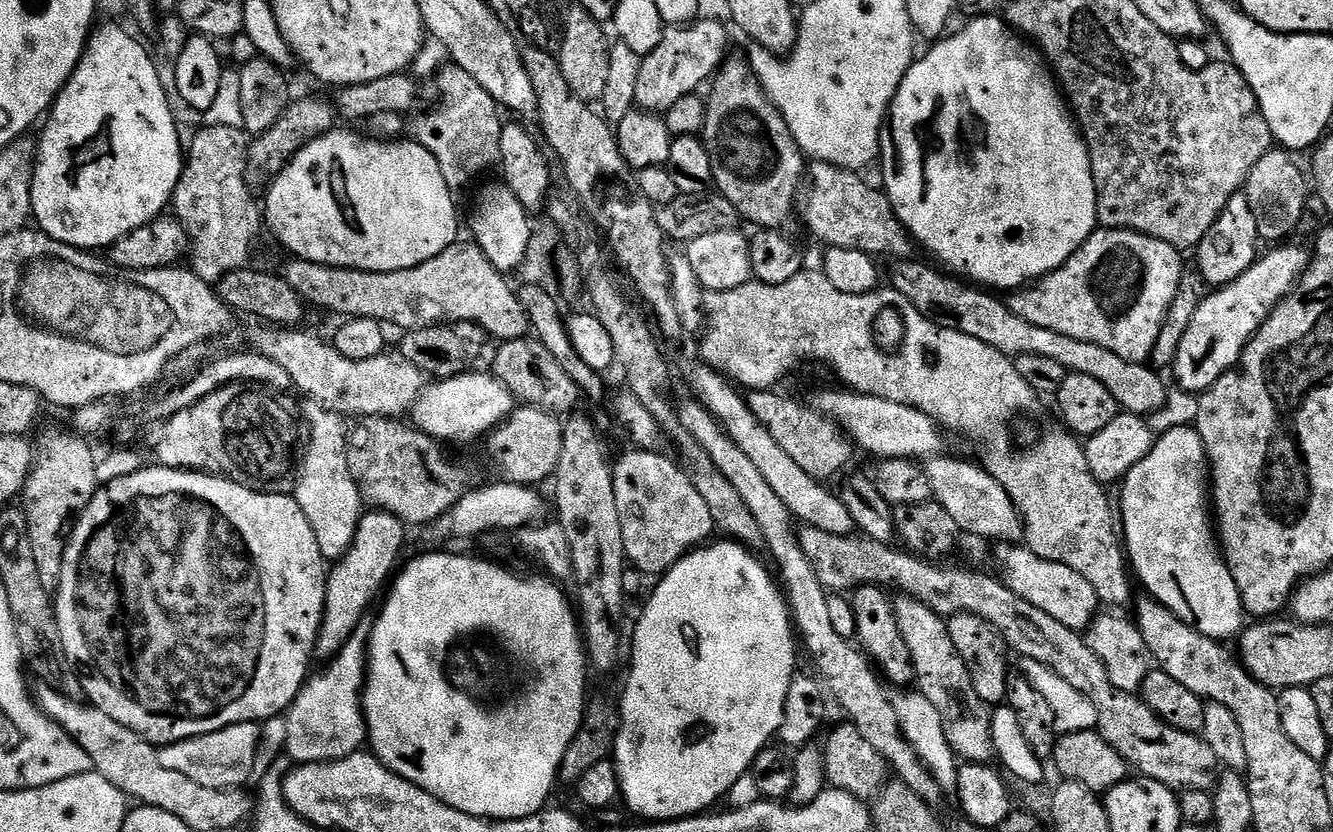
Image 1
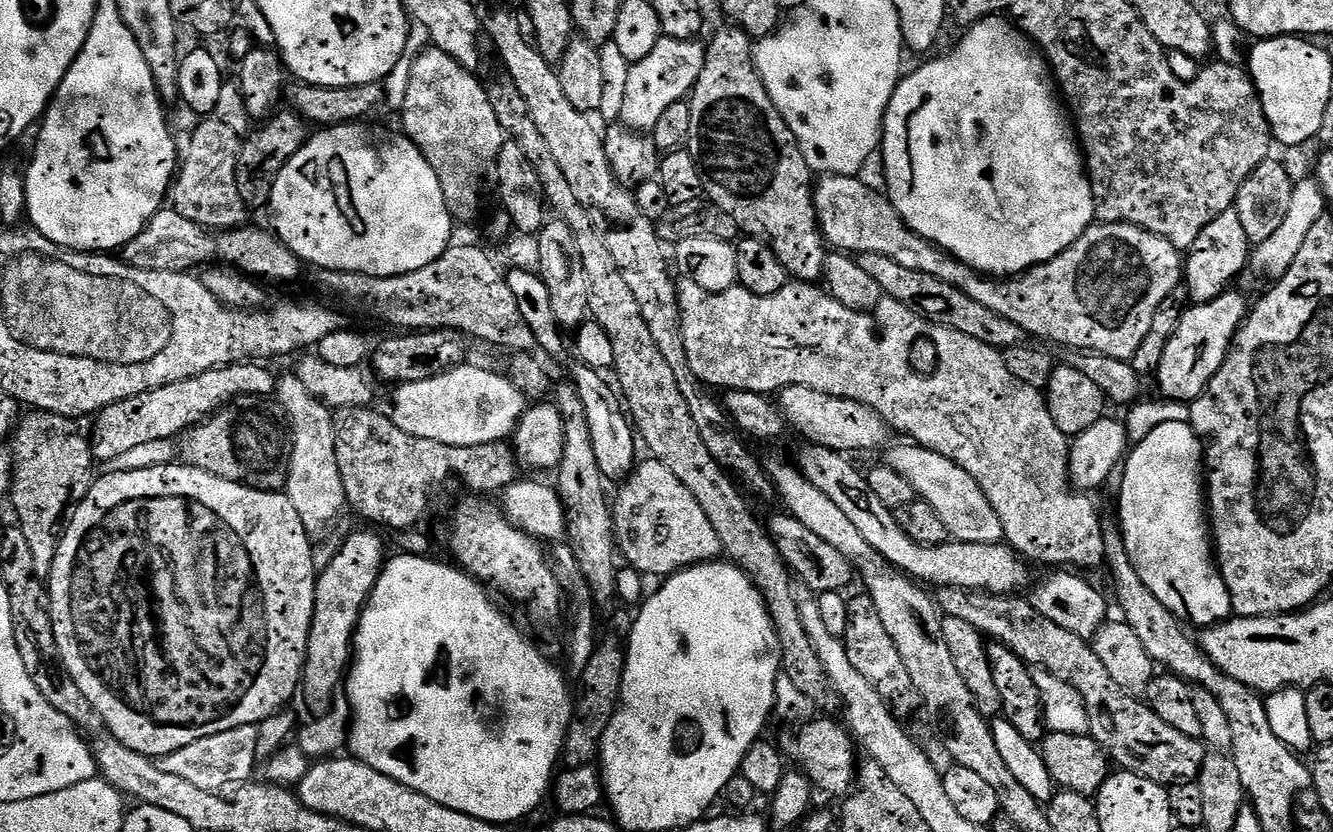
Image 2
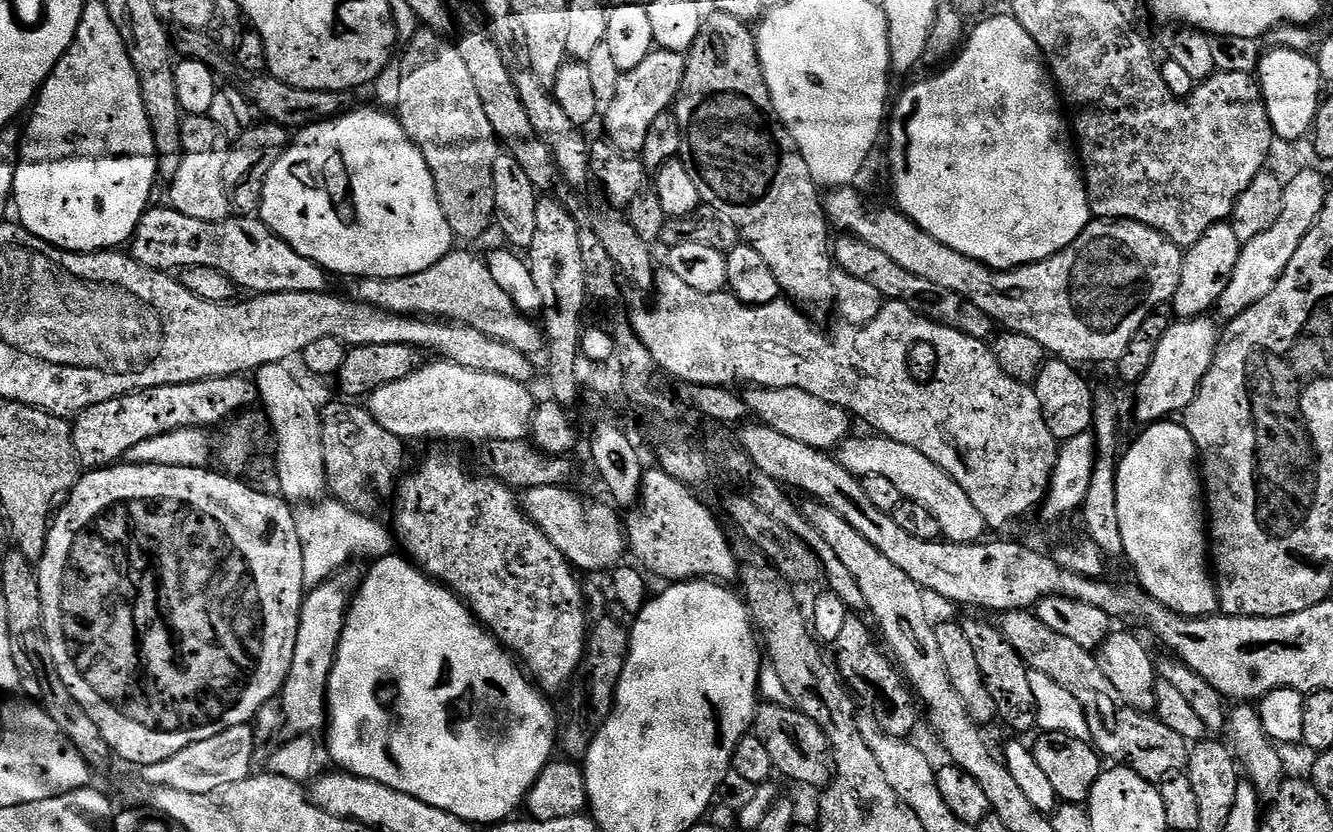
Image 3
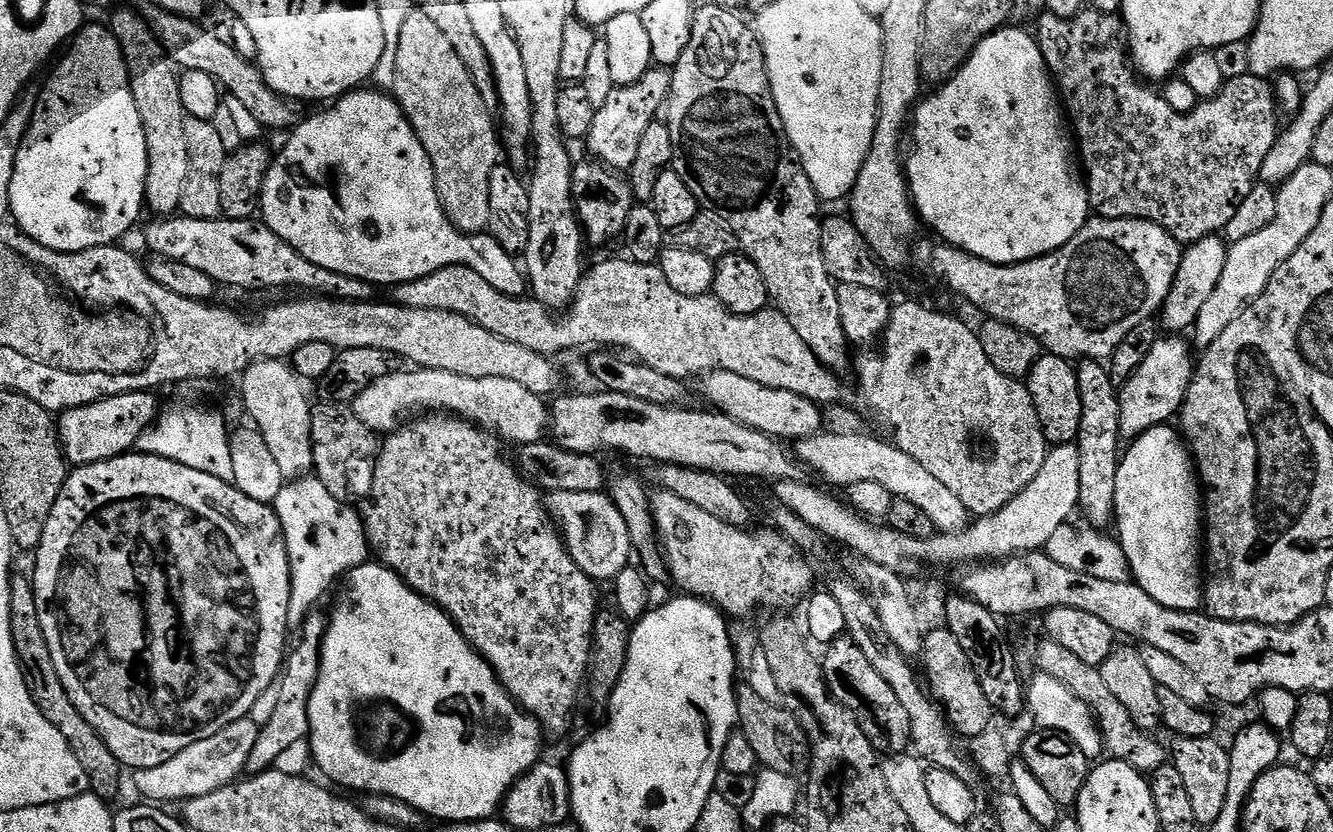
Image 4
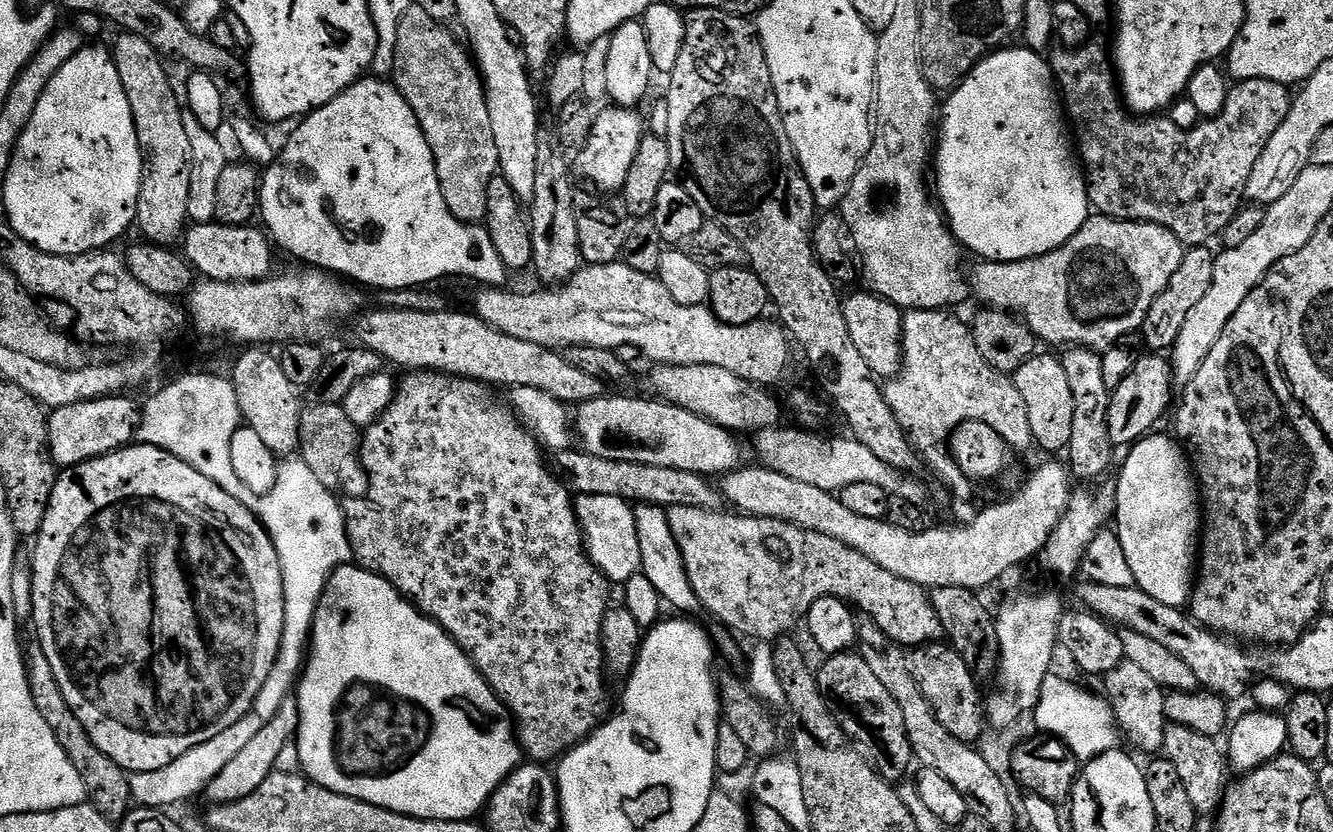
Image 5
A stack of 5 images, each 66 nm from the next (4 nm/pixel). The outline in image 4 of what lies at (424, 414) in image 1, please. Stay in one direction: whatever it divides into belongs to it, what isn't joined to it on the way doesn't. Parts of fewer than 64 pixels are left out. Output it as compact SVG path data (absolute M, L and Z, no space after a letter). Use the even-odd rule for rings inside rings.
M429 368L408 371L412 372L399 370L379 378L352 399L352 412L358 414L362 422L366 422L370 431L377 434L394 432L421 410L435 410L440 414L471 420L487 432L495 434L501 441L509 440L513 446L536 444L545 439L549 431L550 408L545 397L530 394L526 386L518 386L518 382L510 382L510 378L466 378L462 374Z

